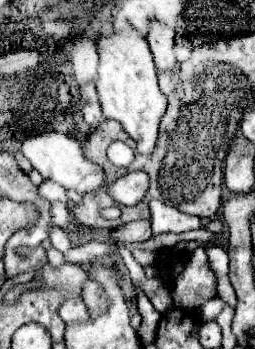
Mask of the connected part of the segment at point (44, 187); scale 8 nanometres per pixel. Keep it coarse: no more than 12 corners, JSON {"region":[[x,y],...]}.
{"region":[[51,180],[39,186],[41,196],[51,202],[69,204],[65,190]]}

